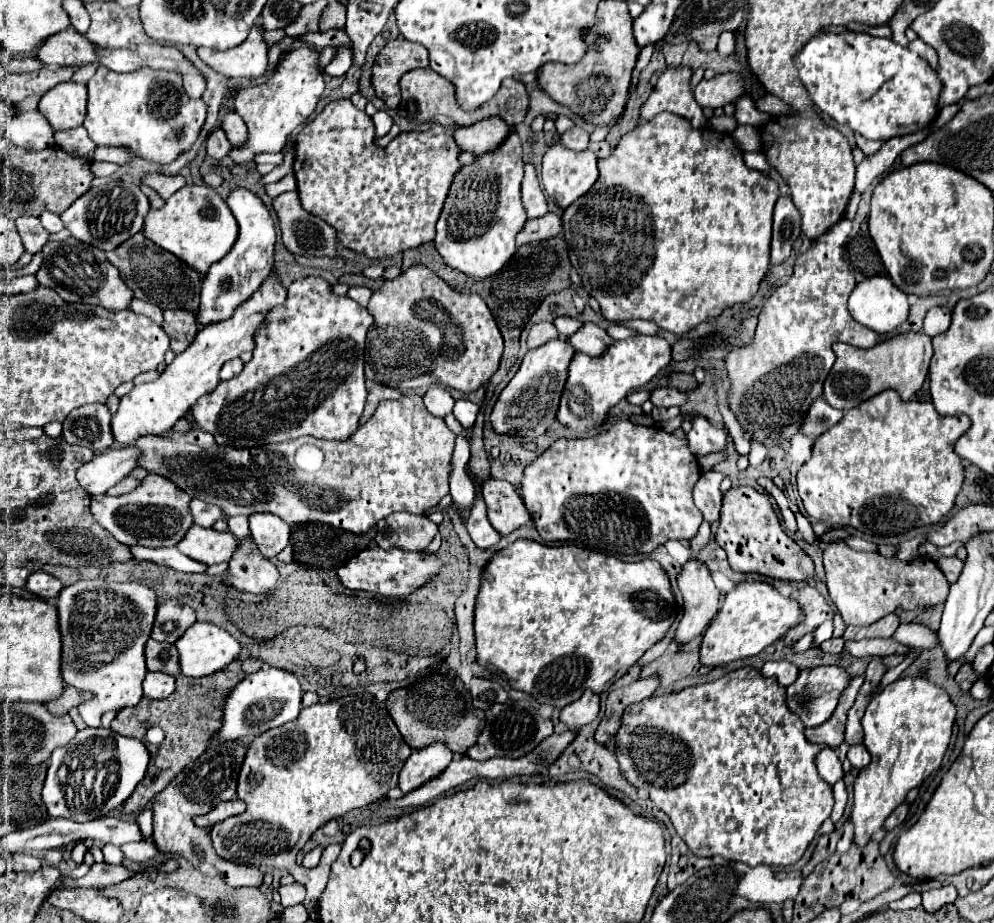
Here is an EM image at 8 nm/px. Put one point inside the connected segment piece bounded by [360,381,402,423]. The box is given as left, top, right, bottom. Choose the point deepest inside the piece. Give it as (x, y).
(376, 393)

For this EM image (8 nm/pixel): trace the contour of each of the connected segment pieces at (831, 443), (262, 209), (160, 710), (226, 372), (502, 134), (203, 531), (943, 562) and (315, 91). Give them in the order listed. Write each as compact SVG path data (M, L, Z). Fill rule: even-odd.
M892 389L860 403L814 441L812 457L798 471L798 493L806 513L826 525L852 527L870 537L900 535L916 527L938 523L954 507L964 481L964 467L954 453L954 443L970 425L966 415L944 417L932 403L902 401Z
M232 189L226 203L238 221L238 239L234 247L228 251L228 255L216 261L204 275L202 291L200 291L200 307L196 311L198 329L230 319L234 311L244 301L248 301L250 295L258 291L264 279L270 277L270 273L274 271L276 231L274 231L274 221L266 205L248 189Z
M236 659L232 661L228 667L224 667L224 671L218 671L216 675L210 677L186 677L186 675L178 675L176 677L176 689L168 699L158 699L158 701L150 701L150 699L140 699L136 707L124 707L118 711L118 715L112 721L112 731L120 733L124 737L134 737L140 743L144 743L148 747L150 753L150 763L148 763L148 771L144 775L144 781L140 781L140 787L136 787L136 791L132 793L132 799L128 799L128 803L124 803L124 813L140 813L154 795L158 795L188 763L196 761L206 745L208 745L208 735L212 735L212 731L216 731L216 727L220 727L220 703L224 703L224 695L228 695L228 691L246 675L258 671L262 667L262 661L258 659ZM156 725L164 731L164 741L160 745L150 745L146 741L146 727Z
M240 357L230 359L228 363L224 363L224 367L222 367L222 371L220 371L220 379L230 379L230 377L238 375L238 373L242 371L242 367L244 367L244 363L242 363Z
M488 117L476 125L456 129L454 135L456 135L456 141L460 143L462 151L486 155L486 153L496 151L512 131L514 131L514 127L508 125L504 119Z
M194 525L192 531L188 531L188 535L176 547L190 559L214 565L230 561L238 547L238 541L232 533L218 533L214 529Z
M942 557L942 559L938 559L938 565L942 567L942 573L946 575L948 581L956 581L962 567L964 567L964 563L956 557Z
M302 47L298 51L292 51L280 59L278 73L264 85L240 89L234 97L234 111L244 119L248 125L250 141L238 149L232 149L228 157L242 165L254 159L256 153L278 153L282 151L284 143L288 141L290 133L300 127L314 111L320 95L324 91L324 79L318 71L318 53L314 49Z

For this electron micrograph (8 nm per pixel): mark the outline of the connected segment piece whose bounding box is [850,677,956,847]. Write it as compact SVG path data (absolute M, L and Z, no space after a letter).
M922 677L898 679L878 693L860 719L864 745L872 755L868 767L854 779L854 807L850 821L854 825L854 843L864 847L872 839L886 835L886 817L906 799L908 791L918 787L926 775L940 767L948 749L956 707L948 693Z

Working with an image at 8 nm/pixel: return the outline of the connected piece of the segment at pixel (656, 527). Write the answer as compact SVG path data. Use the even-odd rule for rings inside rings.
M616 421L614 425L606 427L604 431L592 435L592 437L578 437L578 439L558 439L554 441L532 465L526 467L524 479L522 479L522 493L524 493L524 503L536 523L536 529L544 541L572 541L572 543L582 543L584 549L592 549L596 553L606 553L612 557L622 557L622 555L638 555L638 553L650 553L656 547L664 545L670 539L692 539L698 533L698 527L702 523L702 513L692 501L692 489L696 481L700 479L700 469L696 457L688 449L688 439L686 437L676 437L672 433L666 433L660 427L644 427L644 425L634 425L630 421Z

